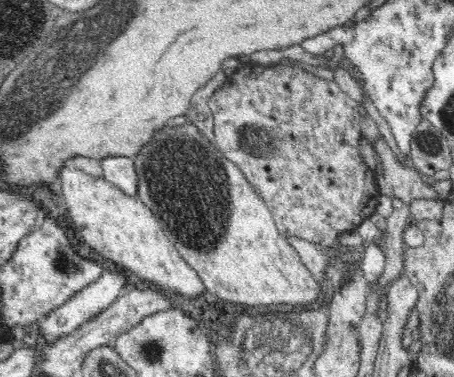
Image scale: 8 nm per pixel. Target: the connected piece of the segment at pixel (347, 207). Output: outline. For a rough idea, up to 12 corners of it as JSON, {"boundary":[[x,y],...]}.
{"boundary":[[242,64],[217,148],[284,237],[376,212],[364,111],[335,80]]}

